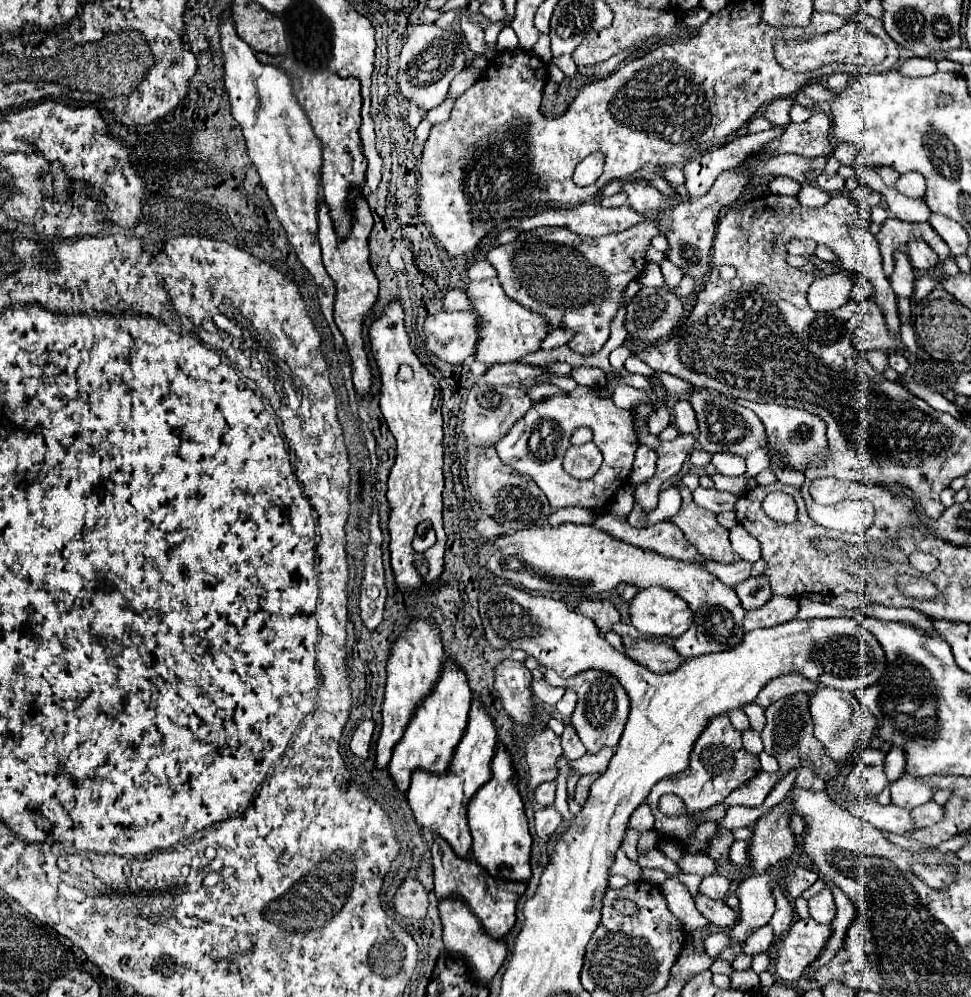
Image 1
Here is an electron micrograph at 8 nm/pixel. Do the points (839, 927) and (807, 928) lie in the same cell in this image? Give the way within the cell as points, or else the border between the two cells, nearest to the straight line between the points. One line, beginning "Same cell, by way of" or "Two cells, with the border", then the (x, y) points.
Two cells, with the border (807, 972), (810, 965), (813, 965), (821, 957), (826, 945), (831, 940), (833, 933), (831, 924)

